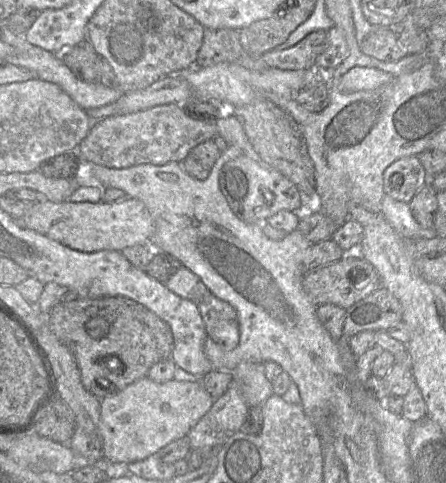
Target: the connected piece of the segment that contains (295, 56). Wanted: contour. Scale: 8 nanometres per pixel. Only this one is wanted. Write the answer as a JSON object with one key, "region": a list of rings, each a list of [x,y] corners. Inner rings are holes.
{"region":[[[325,30],[314,31],[300,42],[284,50],[271,50],[260,57],[270,68],[281,70],[303,70],[316,67],[317,57],[329,45]]]}

